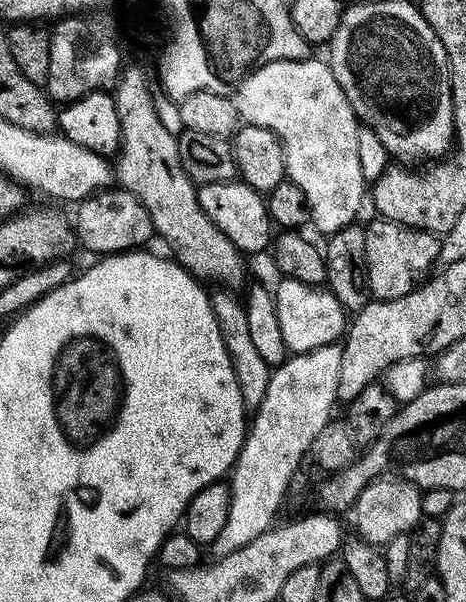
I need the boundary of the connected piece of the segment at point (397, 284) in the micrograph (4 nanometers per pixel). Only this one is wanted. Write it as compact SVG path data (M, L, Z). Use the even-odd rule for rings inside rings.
M378 216L376 220L364 226L369 296L374 302L390 303L412 292L426 280L428 269L441 253L441 245L437 242L440 241L438 234L428 233L426 229L407 227L403 223L388 221L383 216Z

